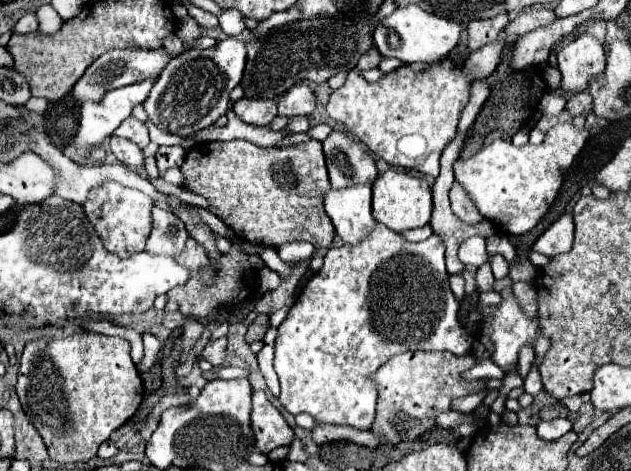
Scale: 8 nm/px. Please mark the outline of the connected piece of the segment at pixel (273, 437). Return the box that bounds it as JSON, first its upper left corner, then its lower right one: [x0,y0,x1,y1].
[250,390,294,455]

